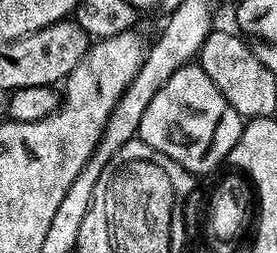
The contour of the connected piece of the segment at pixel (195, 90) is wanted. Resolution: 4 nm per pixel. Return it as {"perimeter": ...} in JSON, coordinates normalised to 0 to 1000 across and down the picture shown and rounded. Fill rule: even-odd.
{"perimeter":[[[682,249],[628,281],[628,296],[599,312],[599,344],[556,375],[513,455],[498,542],[682,684],[718,692],[798,664],[845,565],[859,565],[884,490],[884,466],[816,407],[801,360],[758,328],[758,296],[729,281],[722,253]]]}

